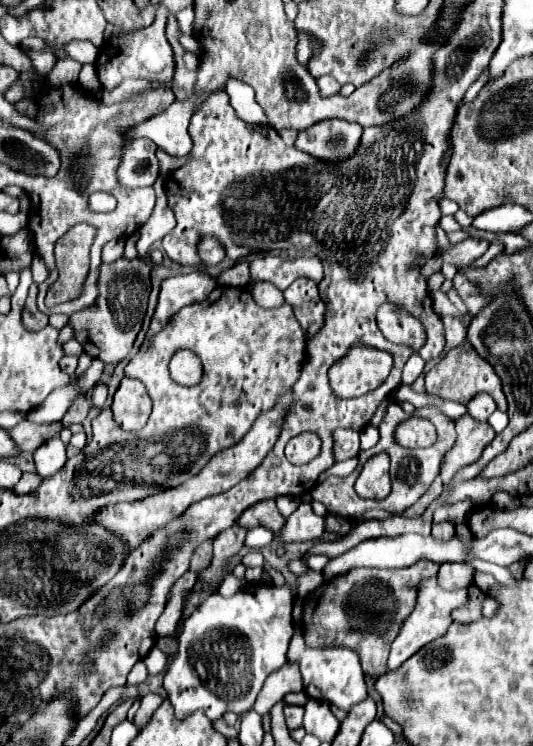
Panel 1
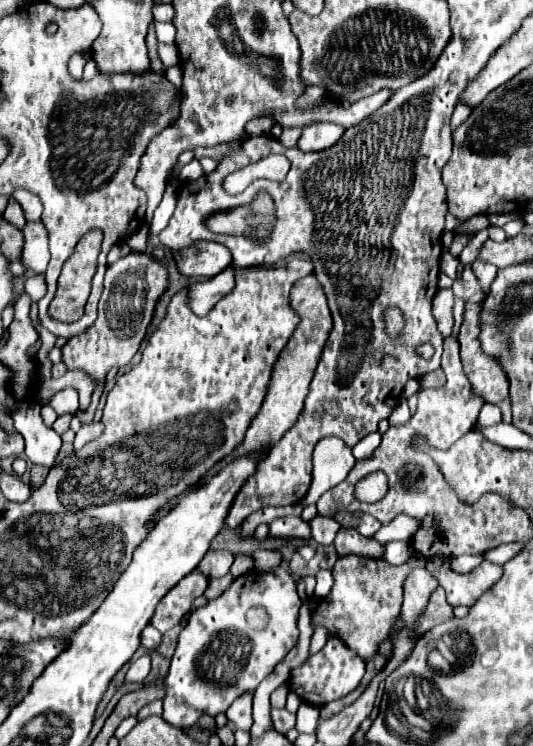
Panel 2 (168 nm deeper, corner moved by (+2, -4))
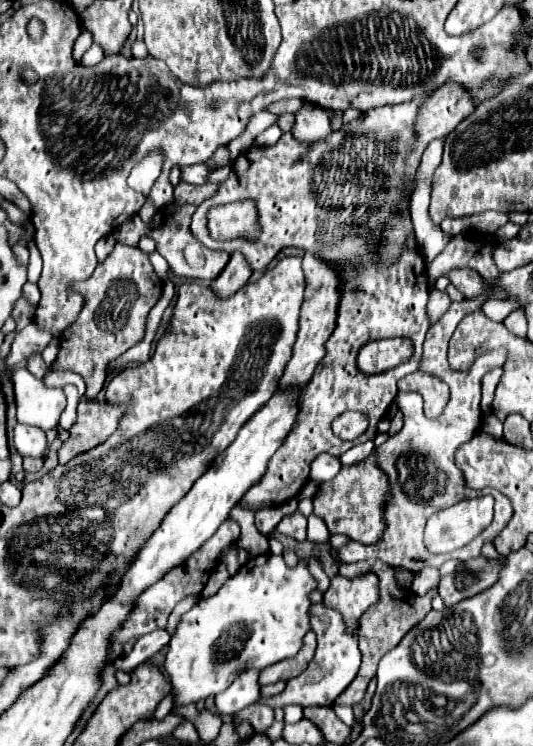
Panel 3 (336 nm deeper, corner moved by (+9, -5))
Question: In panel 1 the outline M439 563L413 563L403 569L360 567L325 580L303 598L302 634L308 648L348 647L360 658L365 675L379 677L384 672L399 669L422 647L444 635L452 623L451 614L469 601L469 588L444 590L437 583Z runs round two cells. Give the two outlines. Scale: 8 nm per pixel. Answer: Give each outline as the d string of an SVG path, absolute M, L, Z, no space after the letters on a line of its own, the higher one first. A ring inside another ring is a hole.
M413 563L403 569L360 567L325 580L325 583L303 598L302 634L306 647L348 647L358 654L365 675L376 678L381 676L387 672L392 642L415 604L418 583L423 579L437 578L438 570L439 563Z
M437 578L423 579L418 583L416 601L407 619L400 626L400 632L390 648L387 671L399 669L407 659L415 655L422 647L444 635L452 623L451 614L469 601L469 588L463 590L444 590L437 583Z

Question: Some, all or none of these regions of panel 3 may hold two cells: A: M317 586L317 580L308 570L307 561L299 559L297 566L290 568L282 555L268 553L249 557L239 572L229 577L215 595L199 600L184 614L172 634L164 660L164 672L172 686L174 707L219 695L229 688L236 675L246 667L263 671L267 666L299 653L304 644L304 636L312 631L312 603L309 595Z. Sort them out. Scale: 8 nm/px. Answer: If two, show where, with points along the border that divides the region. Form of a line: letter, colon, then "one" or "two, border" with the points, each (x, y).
A: one

